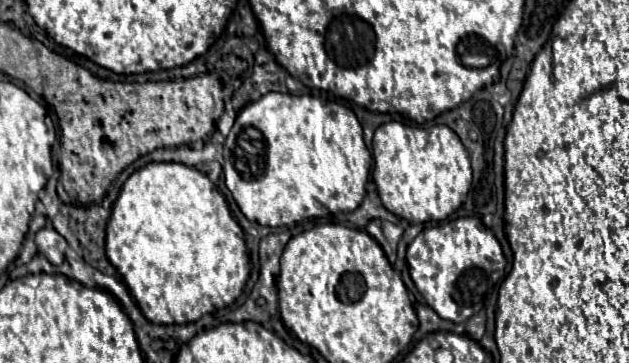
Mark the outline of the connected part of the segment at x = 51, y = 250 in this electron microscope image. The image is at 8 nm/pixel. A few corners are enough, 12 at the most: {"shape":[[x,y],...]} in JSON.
{"shape":[[52,227],[36,233],[38,251],[52,263],[64,261],[66,239]]}

